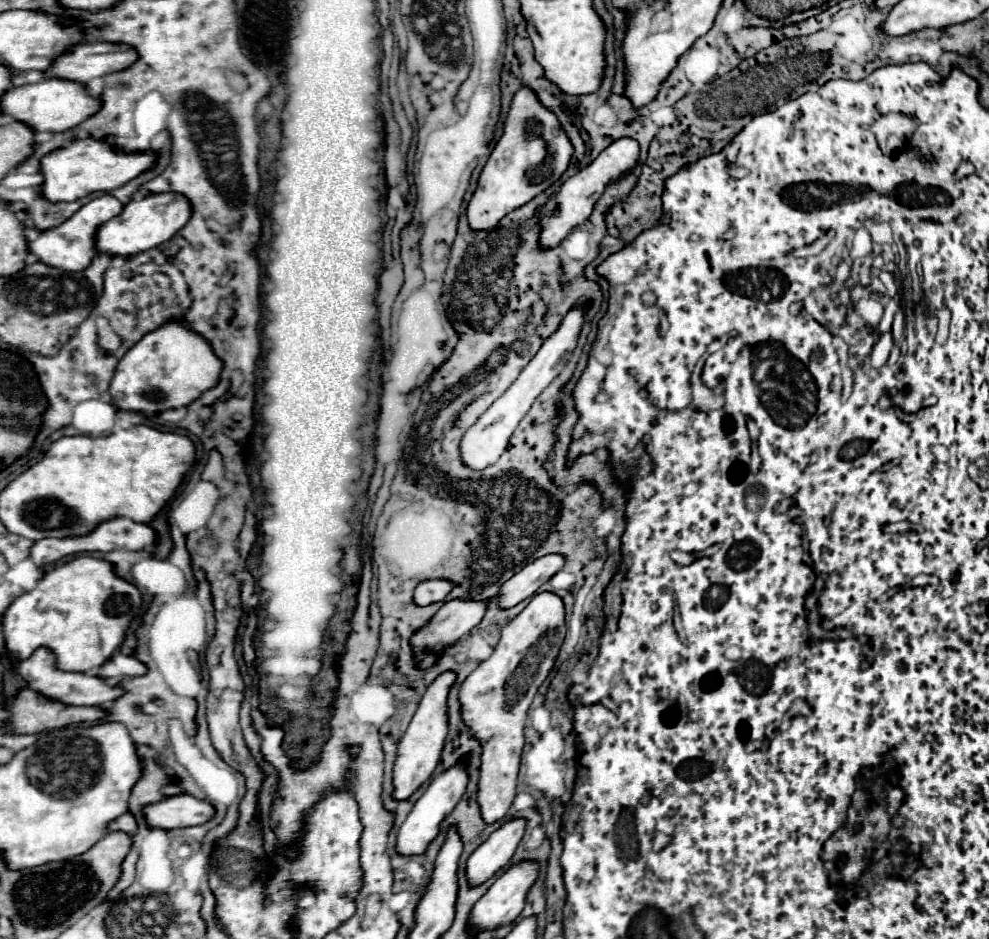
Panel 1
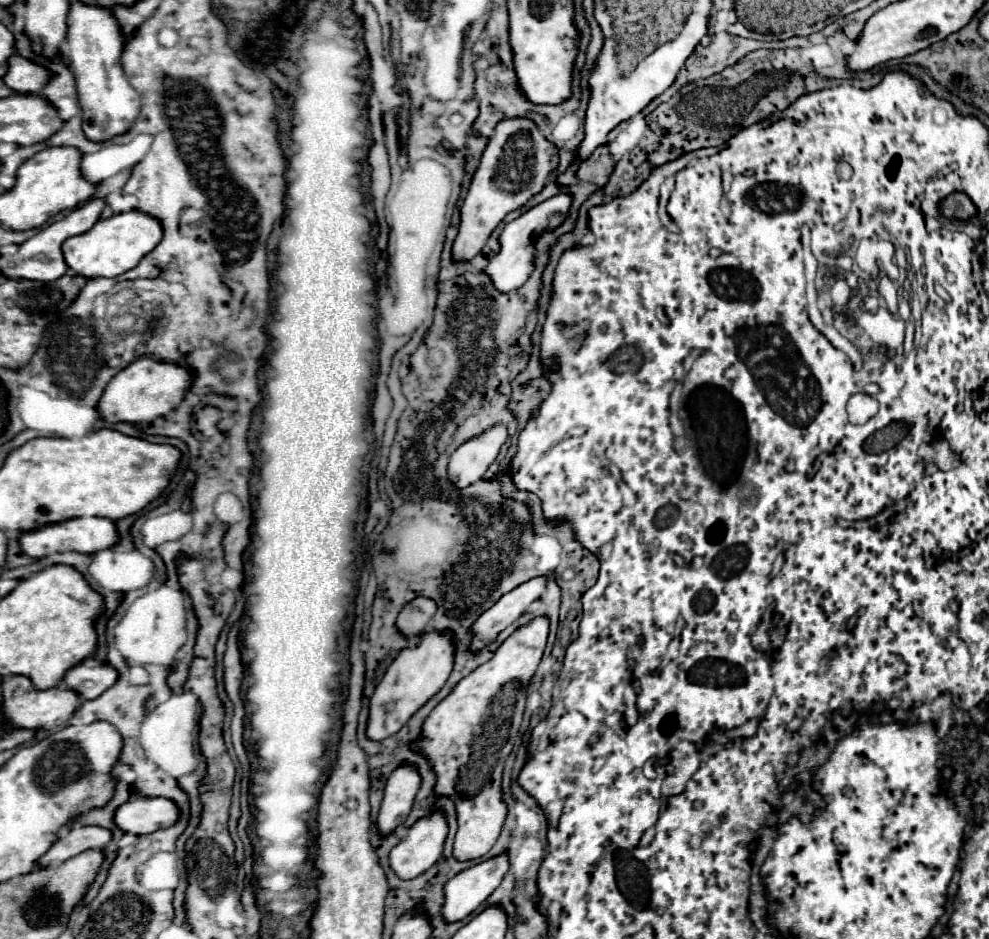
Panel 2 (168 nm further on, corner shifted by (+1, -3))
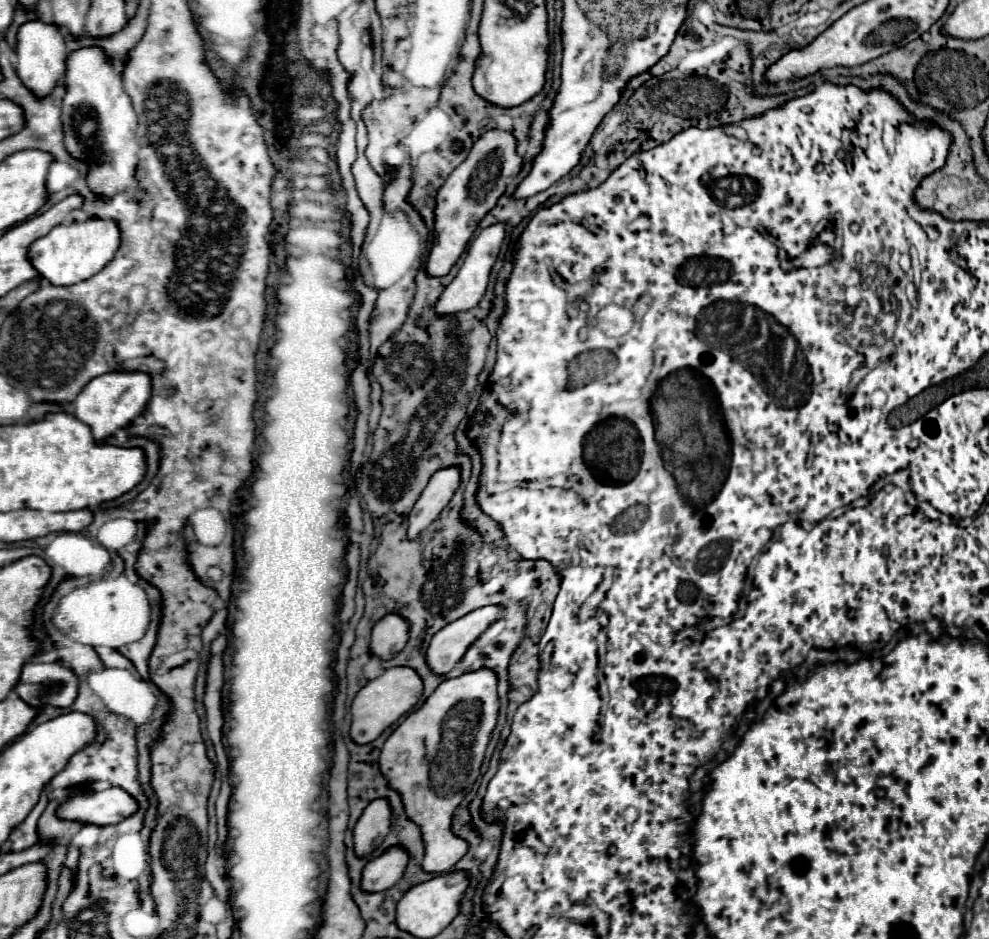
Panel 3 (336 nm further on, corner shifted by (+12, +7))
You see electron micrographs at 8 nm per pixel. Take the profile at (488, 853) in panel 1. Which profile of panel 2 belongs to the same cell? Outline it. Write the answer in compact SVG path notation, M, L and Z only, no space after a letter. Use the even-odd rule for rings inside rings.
M503 852L453 876L445 884L445 906L441 910L445 920L455 922L469 916L501 884L507 870L509 856Z

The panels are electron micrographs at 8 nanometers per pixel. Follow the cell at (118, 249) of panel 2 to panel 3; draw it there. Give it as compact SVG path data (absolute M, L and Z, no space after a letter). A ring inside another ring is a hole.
M90 218L84 222L54 226L46 236L30 244L28 256L30 264L34 264L34 268L38 270L40 278L48 280L54 286L72 286L100 272L112 260L118 246L120 246L120 230L116 222Z

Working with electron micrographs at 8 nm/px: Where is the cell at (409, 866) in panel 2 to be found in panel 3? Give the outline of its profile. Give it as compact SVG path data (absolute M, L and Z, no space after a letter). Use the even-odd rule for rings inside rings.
M390 848L386 854L374 858L370 864L366 864L360 888L370 894L392 888L402 878L406 864L408 864L406 850Z

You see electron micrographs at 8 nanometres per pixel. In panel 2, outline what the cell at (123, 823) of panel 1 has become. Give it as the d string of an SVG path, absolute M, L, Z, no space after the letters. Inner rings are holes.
M73 824L39 860L39 866L45 868L53 860L67 860L91 848L105 848L113 840L113 832L103 826L81 826Z

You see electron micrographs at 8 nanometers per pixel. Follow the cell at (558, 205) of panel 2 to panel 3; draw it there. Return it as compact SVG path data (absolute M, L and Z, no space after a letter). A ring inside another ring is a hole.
M494 224L494 226L488 226L484 228L478 238L470 244L468 248L468 256L464 258L464 264L462 268L458 270L456 278L446 286L446 290L440 294L434 310L436 310L436 316L452 316L452 314L458 314L458 312L468 312L472 310L484 296L486 292L486 286L488 286L488 276L490 276L490 270L496 262L496 256L500 252L500 244L504 240L504 224Z

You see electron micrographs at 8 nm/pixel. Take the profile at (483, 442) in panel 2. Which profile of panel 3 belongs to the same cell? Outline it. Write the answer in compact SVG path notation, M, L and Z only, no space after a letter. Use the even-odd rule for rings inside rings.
M458 468L438 470L430 478L422 496L418 498L418 502L414 504L414 508L408 514L408 540L418 538L418 534L422 530L426 530L440 516L440 512L448 506L448 502L454 496L458 486L460 486Z

